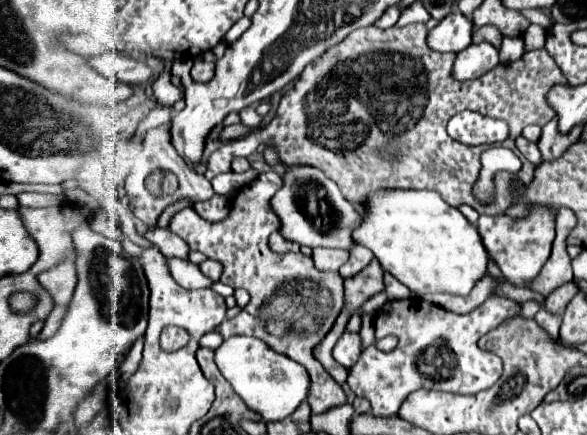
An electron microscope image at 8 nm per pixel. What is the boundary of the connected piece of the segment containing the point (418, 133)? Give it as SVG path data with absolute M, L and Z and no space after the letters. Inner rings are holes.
M422 22L408 24L404 28L392 26L382 30L378 26L368 26L354 30L338 46L334 46L322 58L318 58L316 62L304 68L294 88L284 94L282 106L278 106L274 120L266 128L260 128L264 130L264 144L276 148L278 160L284 166L308 164L308 166L316 166L318 170L324 170L324 174L338 184L344 198L360 208L366 206L368 194L376 190L414 188L414 190L434 190L444 198L444 202L448 202L454 208L460 204L468 204L480 214L488 214L488 216L504 214L516 202L516 192L512 182L530 184L534 174L534 164L528 162L524 156L518 156L514 138L518 138L528 124L544 126L554 118L556 112L548 106L546 94L552 86L560 82L568 84L568 80L560 74L560 68L550 58L550 54L544 48L540 48L526 52L516 62L498 64L494 70L472 82L456 82L456 78L452 78L452 66L456 54L440 54L432 50L426 42L426 36L428 30L426 24ZM462 110L474 110L490 118L506 120L510 126L510 138L506 142L500 142L500 146L510 148L522 160L522 168L518 174L498 172L494 176L496 202L490 206L480 204L472 196L472 186L478 180L478 172L480 172L480 154L486 148L490 148L490 144L466 146L452 140L446 134L448 120Z

